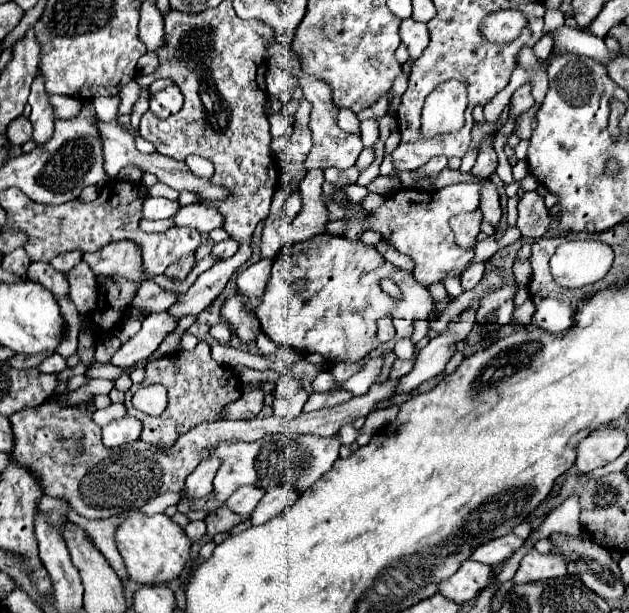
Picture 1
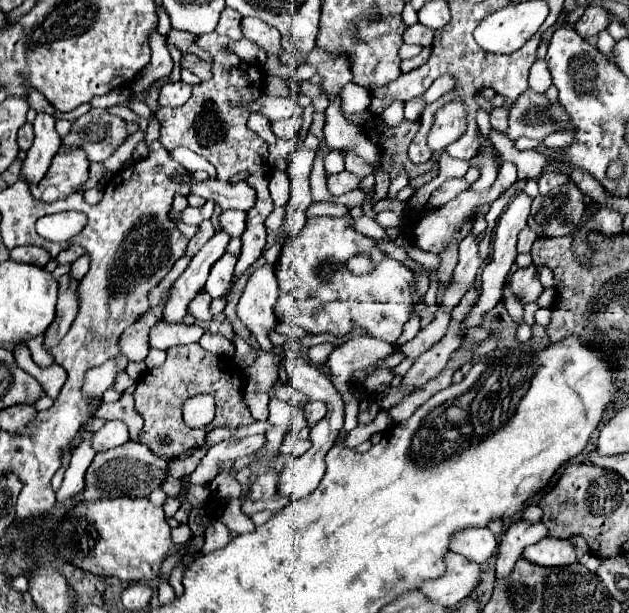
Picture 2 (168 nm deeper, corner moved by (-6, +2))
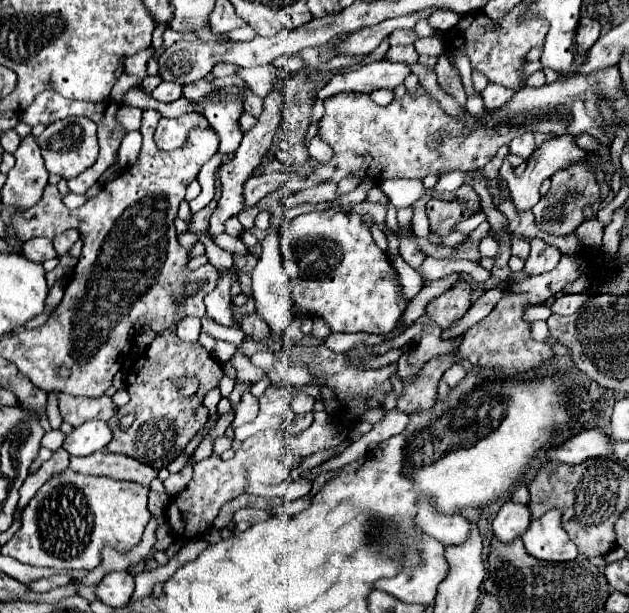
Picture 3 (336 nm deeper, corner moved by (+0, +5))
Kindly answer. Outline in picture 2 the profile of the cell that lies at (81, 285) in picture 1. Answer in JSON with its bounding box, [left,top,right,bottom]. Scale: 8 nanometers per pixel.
[45,274,77,348]

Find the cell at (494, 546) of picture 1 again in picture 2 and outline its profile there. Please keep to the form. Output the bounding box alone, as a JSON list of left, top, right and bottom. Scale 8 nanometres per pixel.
[451,528,497,564]

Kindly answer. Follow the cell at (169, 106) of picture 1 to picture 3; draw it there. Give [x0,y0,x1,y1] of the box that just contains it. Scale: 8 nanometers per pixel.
[151,81,181,103]

